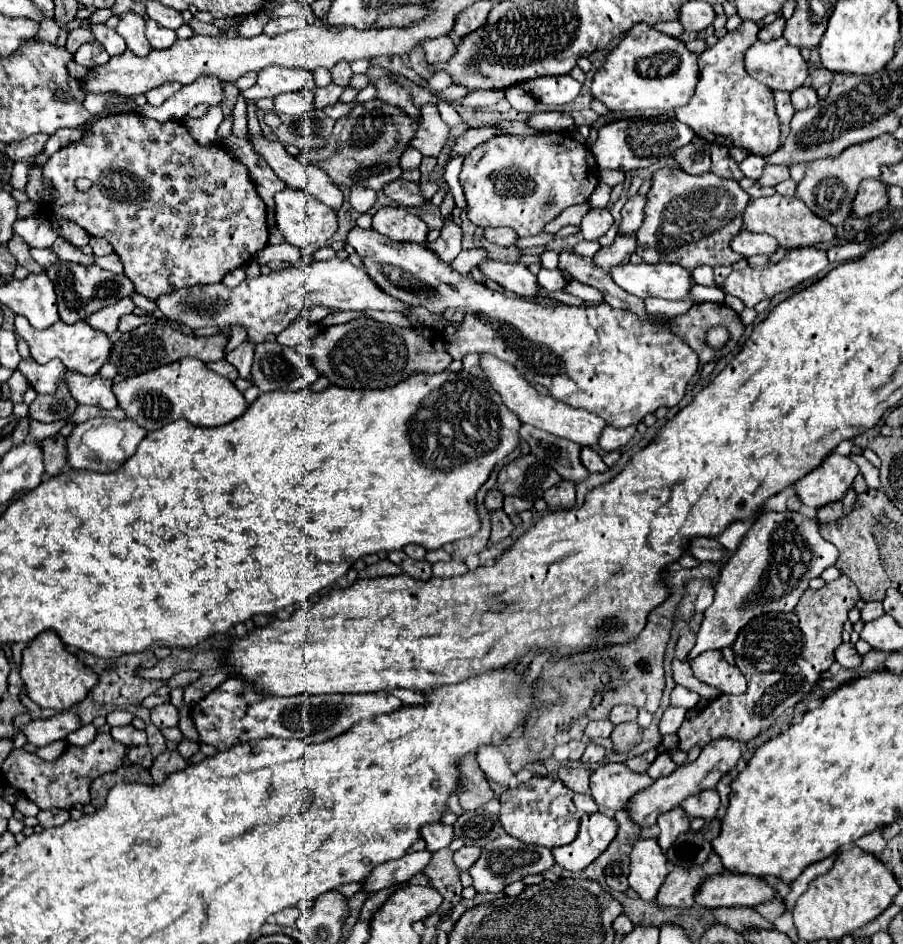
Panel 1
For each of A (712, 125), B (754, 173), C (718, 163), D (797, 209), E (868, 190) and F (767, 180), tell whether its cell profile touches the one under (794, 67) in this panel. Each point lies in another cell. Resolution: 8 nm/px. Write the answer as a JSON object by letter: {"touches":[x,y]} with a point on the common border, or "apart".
{"A":{"touches":[750,74]},"B":"apart","C":"apart","D":"apart","E":"apart","F":"apart"}

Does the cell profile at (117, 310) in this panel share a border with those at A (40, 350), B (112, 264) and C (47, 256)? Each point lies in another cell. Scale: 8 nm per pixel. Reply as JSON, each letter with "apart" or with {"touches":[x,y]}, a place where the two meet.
{"A":{"touches":[98,330]},"B":"apart","C":"apart"}

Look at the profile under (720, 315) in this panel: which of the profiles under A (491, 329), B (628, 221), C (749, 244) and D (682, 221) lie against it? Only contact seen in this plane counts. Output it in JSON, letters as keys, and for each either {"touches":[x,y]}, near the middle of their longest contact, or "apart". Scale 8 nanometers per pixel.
{"A":{"touches":[685,341]},"B":"apart","C":"apart","D":"apart"}

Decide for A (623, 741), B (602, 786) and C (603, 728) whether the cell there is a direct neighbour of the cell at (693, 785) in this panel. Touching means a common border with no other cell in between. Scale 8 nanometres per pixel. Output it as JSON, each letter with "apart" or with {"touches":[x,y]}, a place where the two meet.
{"A":"apart","B":{"touches":[637,791]},"C":"apart"}

